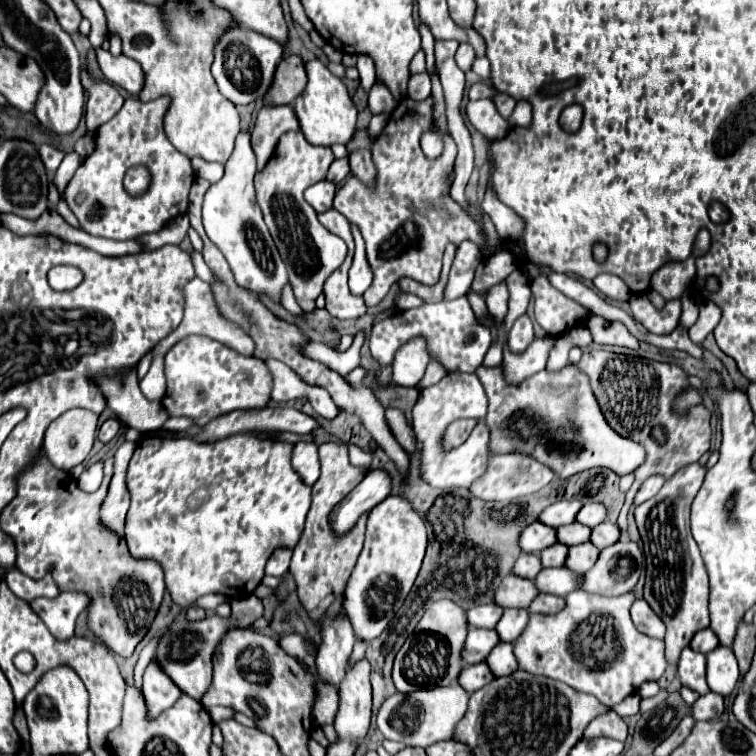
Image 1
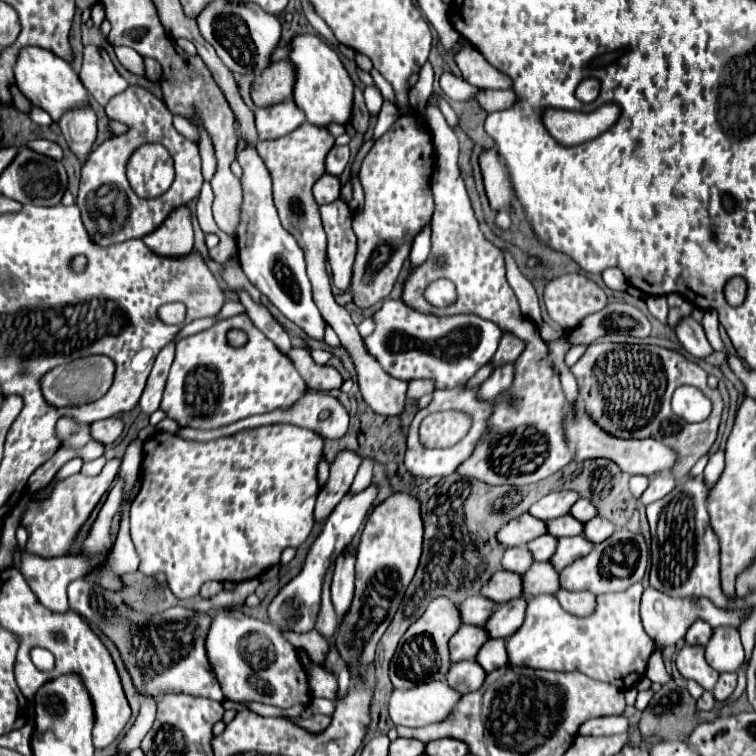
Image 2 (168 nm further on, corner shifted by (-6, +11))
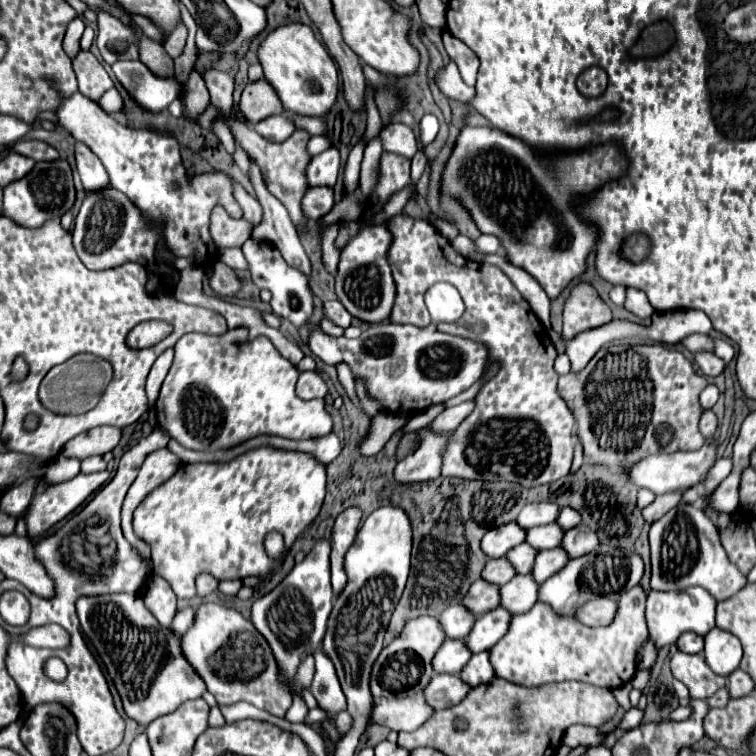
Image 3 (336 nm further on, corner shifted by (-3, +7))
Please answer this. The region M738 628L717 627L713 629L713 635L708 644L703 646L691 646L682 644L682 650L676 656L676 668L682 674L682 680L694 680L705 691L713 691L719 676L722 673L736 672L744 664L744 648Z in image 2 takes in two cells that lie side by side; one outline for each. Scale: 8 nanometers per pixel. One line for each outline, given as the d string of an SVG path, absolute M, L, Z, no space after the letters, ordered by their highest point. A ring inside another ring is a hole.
M717 627L705 646L705 658L712 668L722 673L736 672L744 664L744 648L738 628Z
M682 644L682 650L676 656L676 668L682 674L682 680L694 680L705 691L713 691L720 674L710 666L705 658L705 647Z

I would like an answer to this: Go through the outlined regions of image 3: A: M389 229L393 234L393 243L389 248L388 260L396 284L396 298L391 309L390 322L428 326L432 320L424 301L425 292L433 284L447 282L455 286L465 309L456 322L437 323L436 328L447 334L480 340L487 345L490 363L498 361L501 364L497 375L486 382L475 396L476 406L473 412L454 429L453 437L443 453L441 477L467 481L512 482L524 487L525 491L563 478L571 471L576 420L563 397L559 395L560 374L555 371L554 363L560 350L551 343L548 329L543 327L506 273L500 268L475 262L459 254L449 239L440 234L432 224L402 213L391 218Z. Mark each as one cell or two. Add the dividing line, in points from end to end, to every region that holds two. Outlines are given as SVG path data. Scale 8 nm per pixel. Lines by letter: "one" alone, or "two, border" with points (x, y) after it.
A: one

